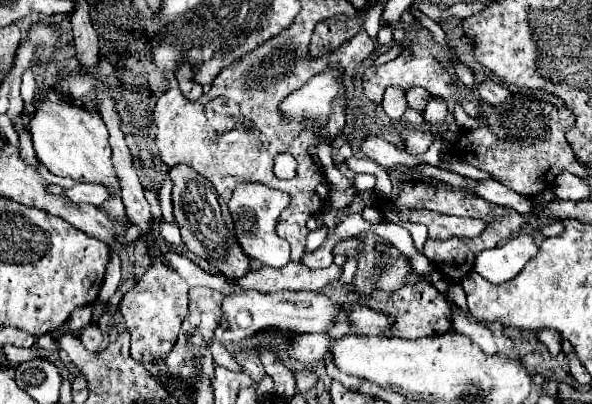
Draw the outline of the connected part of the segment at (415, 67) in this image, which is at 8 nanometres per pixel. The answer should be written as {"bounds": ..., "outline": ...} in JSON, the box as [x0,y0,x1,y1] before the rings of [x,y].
{"bounds":[362,45,459,104],"outline":[[[409,45],[393,61],[389,61],[389,63],[385,63],[381,67],[369,67],[363,74],[362,84],[365,96],[370,101],[377,102],[376,104],[381,104],[384,90],[390,85],[397,85],[397,87],[403,87],[403,89],[419,85],[419,87],[427,89],[431,93],[431,97],[443,99],[447,103],[455,101],[455,97],[459,93],[459,85],[453,83],[451,75],[441,67],[441,63],[435,61],[435,57],[421,45]]]}

